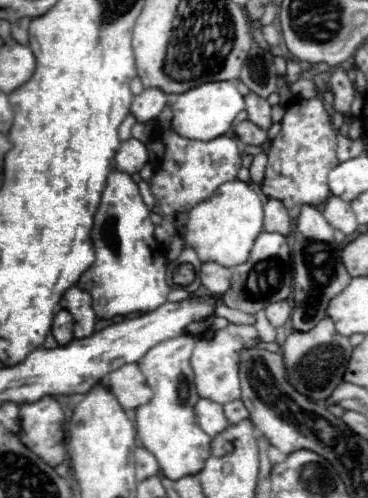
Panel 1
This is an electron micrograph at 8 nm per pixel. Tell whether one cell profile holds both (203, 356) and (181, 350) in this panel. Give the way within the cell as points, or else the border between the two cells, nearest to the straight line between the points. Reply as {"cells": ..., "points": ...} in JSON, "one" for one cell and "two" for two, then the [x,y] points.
{"cells":"two","points":[[197,392],[195,386],[195,373],[193,372],[193,367],[191,366],[191,356],[194,352],[195,346],[197,345],[198,337]]}

